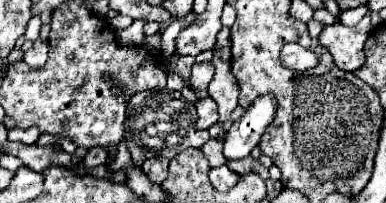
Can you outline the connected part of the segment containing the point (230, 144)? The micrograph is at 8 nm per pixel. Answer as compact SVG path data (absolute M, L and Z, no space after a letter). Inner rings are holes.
M260 96L252 102L252 106L236 120L226 132L224 140L224 156L226 158L246 158L254 146L258 146L260 136L274 120L276 100L272 96Z

